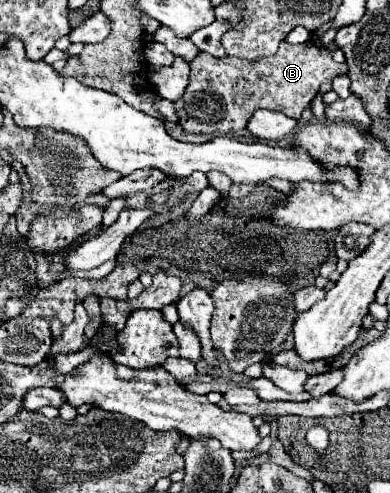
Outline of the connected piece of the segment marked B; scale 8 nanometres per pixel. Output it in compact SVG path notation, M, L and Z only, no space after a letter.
M283 40L275 56L255 62L233 56L223 56L217 60L201 52L191 62L191 80L185 94L175 102L175 110L179 114L179 124L187 132L213 136L245 128L249 116L257 108L283 112L285 116L299 120L303 108L317 96L319 86L325 80L333 80L335 76L343 76L347 72L347 62L333 62L331 52L321 46L317 48L315 42L293 46Z

